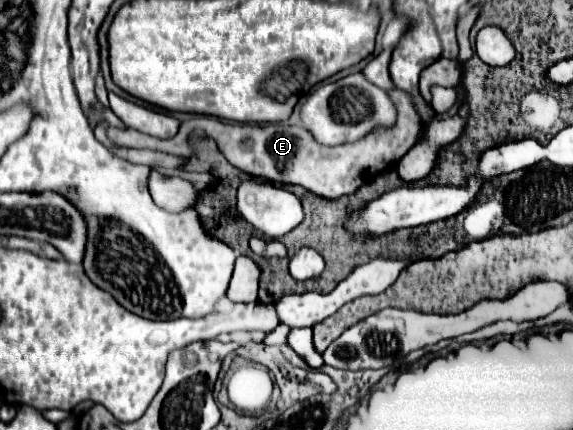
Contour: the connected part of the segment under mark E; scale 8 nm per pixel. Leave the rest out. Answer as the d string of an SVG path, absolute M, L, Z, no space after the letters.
M387 90L389 98L393 100L397 108L397 120L389 128L375 128L371 130L365 138L351 142L351 144L339 144L333 148L327 146L317 146L313 142L313 136L301 128L301 126L287 126L287 124L269 124L269 126L251 126L251 124L225 124L209 116L199 116L181 122L181 128L177 136L169 140L157 140L153 136L129 130L129 128L117 128L109 126L107 128L107 138L115 142L117 146L127 146L127 148L147 148L147 150L159 150L175 156L189 156L189 144L187 138L193 132L193 128L201 128L207 136L211 136L225 158L239 170L251 174L251 176L261 176L271 182L279 184L299 184L307 188L309 192L323 196L323 198L341 198L345 194L353 194L359 186L365 182L371 182L381 170L387 170L395 166L403 154L413 146L423 140L425 127L421 128L419 134L419 118L417 112L413 110L413 104L401 90Z

